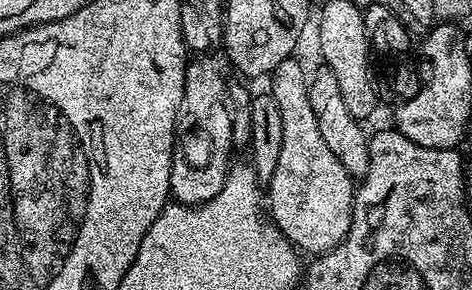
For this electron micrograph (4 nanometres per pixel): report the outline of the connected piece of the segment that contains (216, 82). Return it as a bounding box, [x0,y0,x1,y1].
[171,60,233,206]

